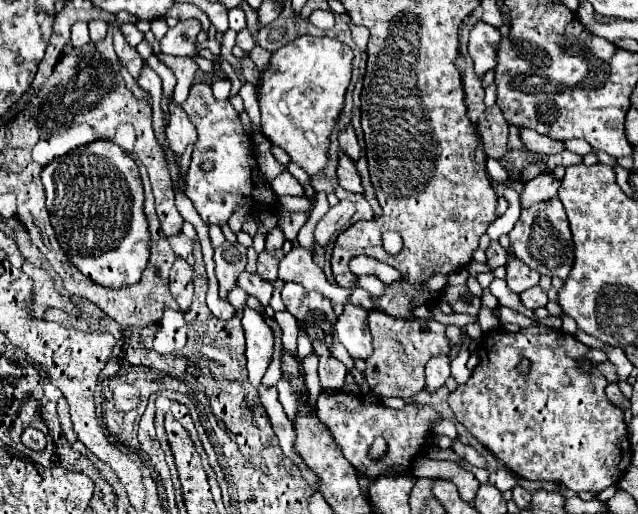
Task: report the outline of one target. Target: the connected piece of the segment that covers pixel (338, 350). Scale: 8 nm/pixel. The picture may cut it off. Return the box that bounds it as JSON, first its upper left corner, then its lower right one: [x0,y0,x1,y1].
[329,336,355,372]

